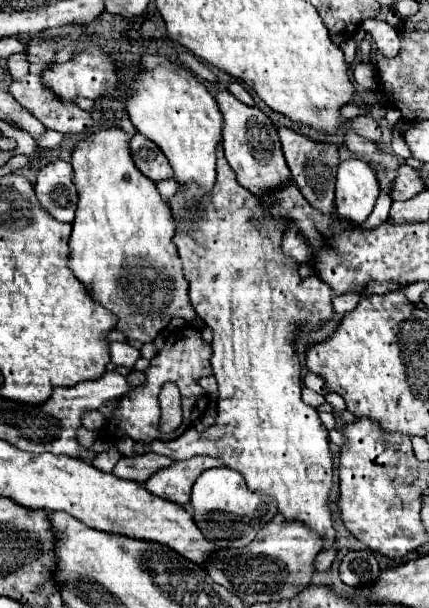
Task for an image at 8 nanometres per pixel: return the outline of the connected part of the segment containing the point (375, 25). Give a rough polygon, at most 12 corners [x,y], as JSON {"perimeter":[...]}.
{"perimeter":[[364,19],[364,31],[372,35],[376,51],[396,57],[398,33],[380,19]]}

